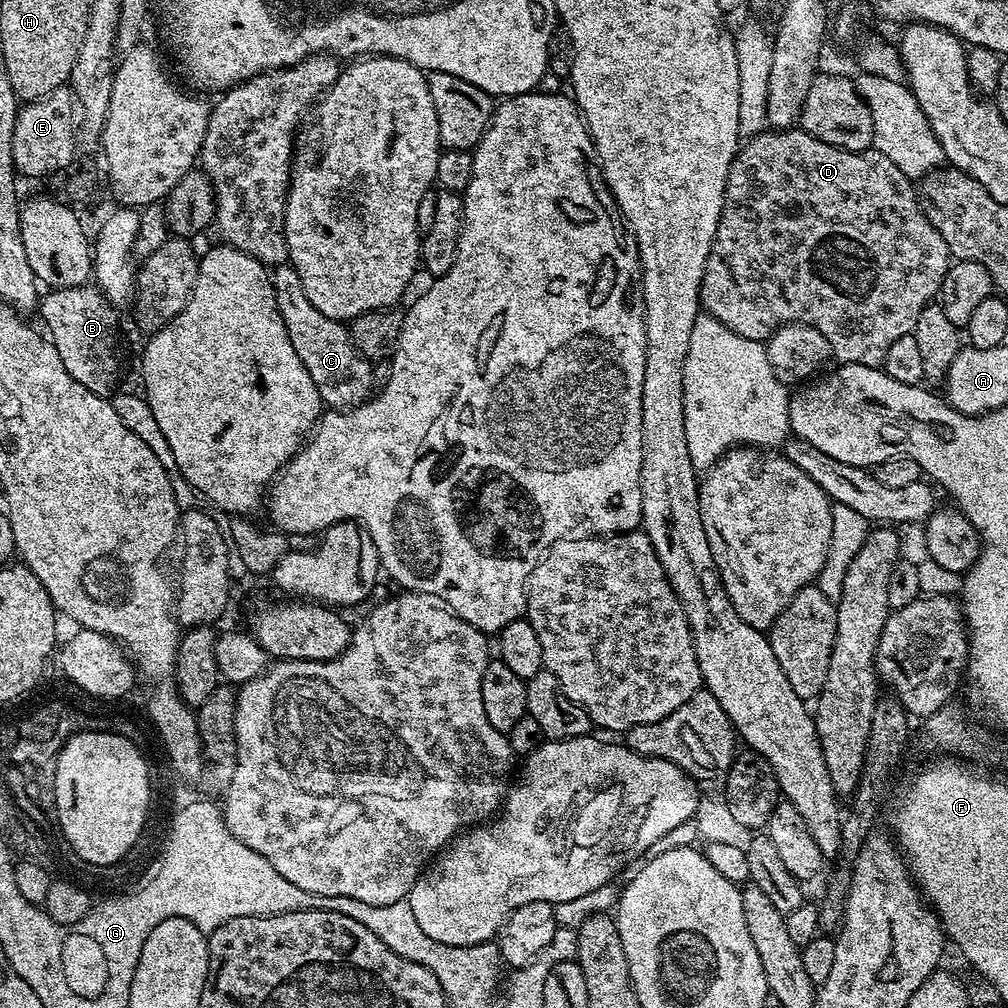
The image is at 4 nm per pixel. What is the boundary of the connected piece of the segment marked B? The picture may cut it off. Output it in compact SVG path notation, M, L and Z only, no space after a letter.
M93 283L78 287L49 289L38 302L38 316L46 324L46 332L58 356L76 382L107 399L117 391L120 380L118 340L118 312L115 304Z

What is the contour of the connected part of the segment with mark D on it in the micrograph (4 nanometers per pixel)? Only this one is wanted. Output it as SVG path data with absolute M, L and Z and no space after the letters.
M793 126L783 130L765 130L741 143L734 162L730 166L728 185L724 191L724 209L718 222L716 237L706 262L704 277L700 283L700 306L707 315L718 318L722 326L742 334L742 338L766 342L776 333L776 329L786 324L808 324L830 342L833 357L840 364L861 364L879 368L886 358L886 350L898 338L909 335L918 322L918 314L927 304L933 303L940 295L940 287L950 267L948 243L934 230L924 208L920 205L918 188L908 179L886 154L875 150L847 152L830 146L810 134Z

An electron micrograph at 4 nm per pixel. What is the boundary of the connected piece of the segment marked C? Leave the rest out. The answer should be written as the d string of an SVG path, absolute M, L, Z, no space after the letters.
M291 263L275 265L270 275L278 314L282 314L282 322L286 322L286 334L290 334L298 358L302 358L302 366L306 366L310 378L314 378L321 401L332 410L347 410L364 403L374 388L366 371L370 362L352 345L347 327L341 321L322 314L322 310L317 310L314 302L306 298L306 290L302 290L302 282Z

